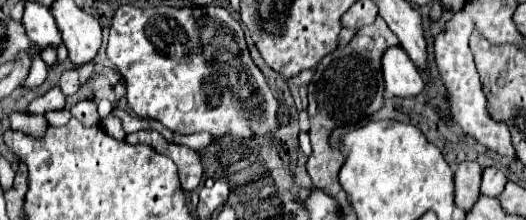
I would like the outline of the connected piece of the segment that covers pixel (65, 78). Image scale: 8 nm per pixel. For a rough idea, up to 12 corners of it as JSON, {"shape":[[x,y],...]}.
{"shape":[[76,69],[60,75],[60,89],[68,97],[78,91]]}

